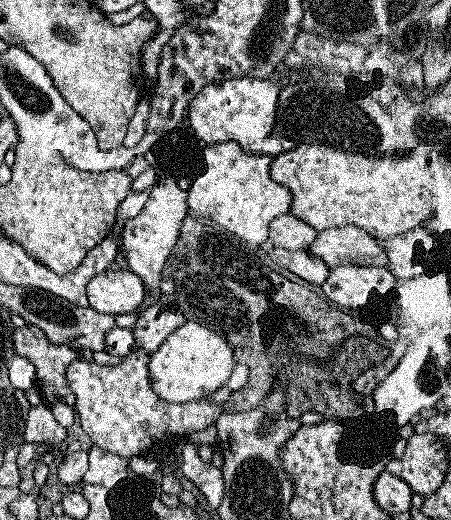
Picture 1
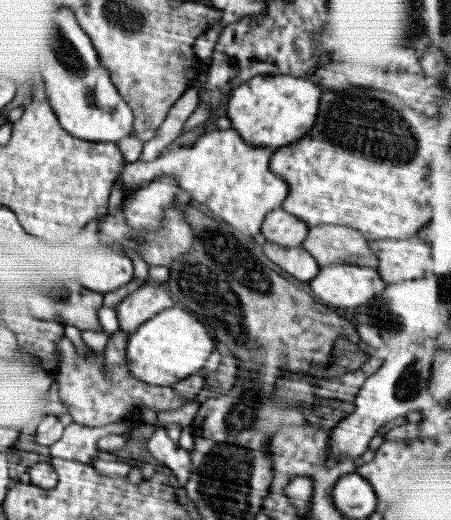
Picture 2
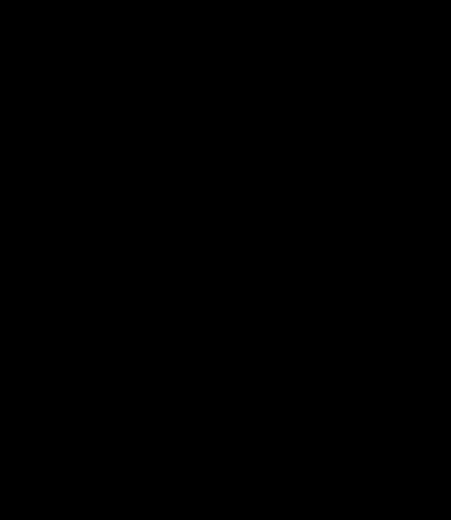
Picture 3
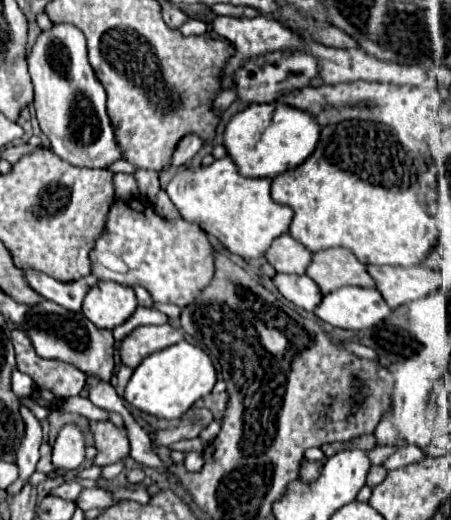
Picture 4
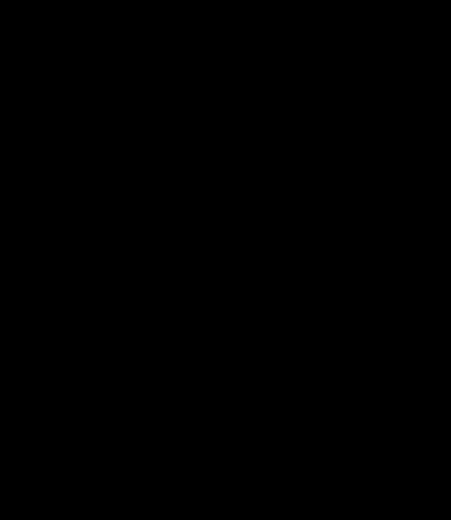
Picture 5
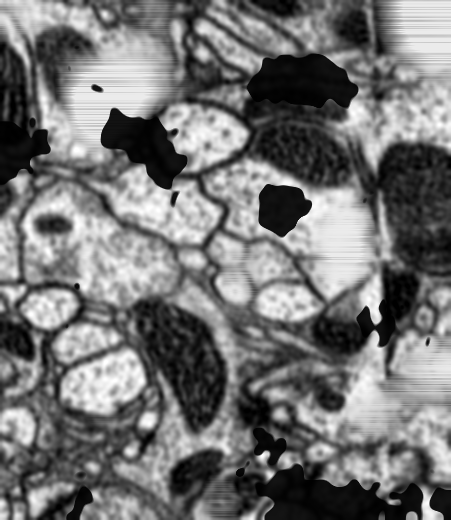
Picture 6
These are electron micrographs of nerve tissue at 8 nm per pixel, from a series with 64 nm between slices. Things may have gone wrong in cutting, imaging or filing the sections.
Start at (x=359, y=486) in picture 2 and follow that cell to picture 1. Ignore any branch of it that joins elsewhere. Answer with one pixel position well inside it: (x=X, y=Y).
(x=393, y=495)

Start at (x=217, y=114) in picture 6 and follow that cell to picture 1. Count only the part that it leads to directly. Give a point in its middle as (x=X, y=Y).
(x=231, y=116)

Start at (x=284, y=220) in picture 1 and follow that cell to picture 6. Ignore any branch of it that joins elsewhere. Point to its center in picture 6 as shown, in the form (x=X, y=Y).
(x=224, y=251)

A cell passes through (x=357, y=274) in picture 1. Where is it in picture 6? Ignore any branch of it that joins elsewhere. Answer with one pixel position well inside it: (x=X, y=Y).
(x=285, y=303)

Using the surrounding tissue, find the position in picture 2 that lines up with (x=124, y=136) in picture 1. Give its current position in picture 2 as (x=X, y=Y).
(x=166, y=119)

